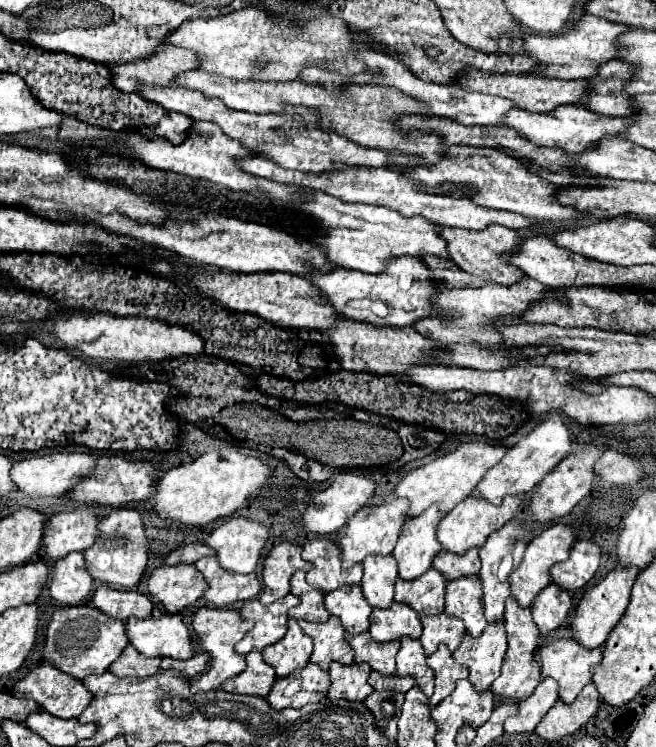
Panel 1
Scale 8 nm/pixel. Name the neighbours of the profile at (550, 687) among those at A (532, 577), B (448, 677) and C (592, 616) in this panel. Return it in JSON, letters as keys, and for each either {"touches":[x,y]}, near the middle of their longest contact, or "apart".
{"A":"apart","B":"apart","C":"apart"}

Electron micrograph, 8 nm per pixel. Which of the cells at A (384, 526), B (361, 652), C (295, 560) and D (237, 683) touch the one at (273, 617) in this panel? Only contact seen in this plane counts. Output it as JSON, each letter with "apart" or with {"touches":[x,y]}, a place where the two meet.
{"A":"apart","B":"apart","C":{"touches":[272,602]},"D":{"touches":[252,650]}}

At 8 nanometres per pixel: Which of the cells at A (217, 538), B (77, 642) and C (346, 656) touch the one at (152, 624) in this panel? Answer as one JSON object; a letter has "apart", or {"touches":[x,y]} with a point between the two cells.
{"A":"apart","B":{"touches":[125,633]},"C":"apart"}

